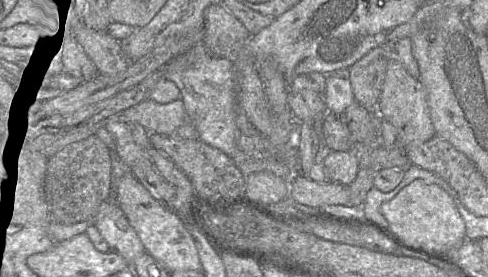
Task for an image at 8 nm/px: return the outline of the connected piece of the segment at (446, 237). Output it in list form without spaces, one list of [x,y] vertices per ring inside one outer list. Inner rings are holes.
[[[417,179],[403,187],[400,192],[391,200],[381,206],[381,212],[388,221],[388,231],[399,241],[424,249],[430,253],[447,253],[466,239],[466,226],[461,217],[453,198],[440,186]]]

